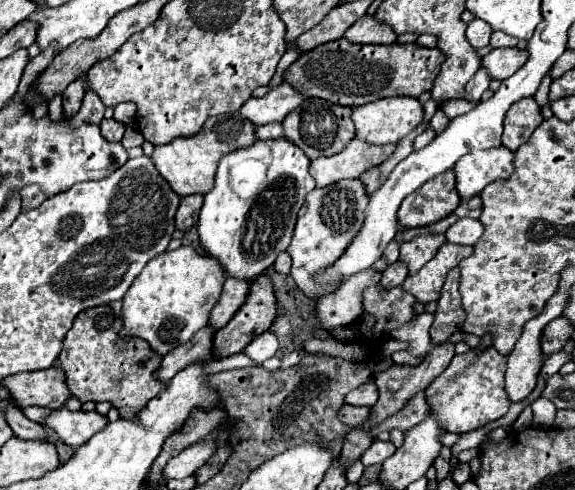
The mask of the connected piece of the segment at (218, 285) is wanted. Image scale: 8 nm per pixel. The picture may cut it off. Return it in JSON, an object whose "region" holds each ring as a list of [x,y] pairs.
{"region":[[[192,246],[162,252],[150,264],[146,264],[146,268],[138,274],[138,280],[134,280],[122,298],[122,336],[142,338],[158,354],[168,354],[208,324],[210,312],[220,298],[224,280],[226,272],[222,272],[218,260],[198,254]]]}

